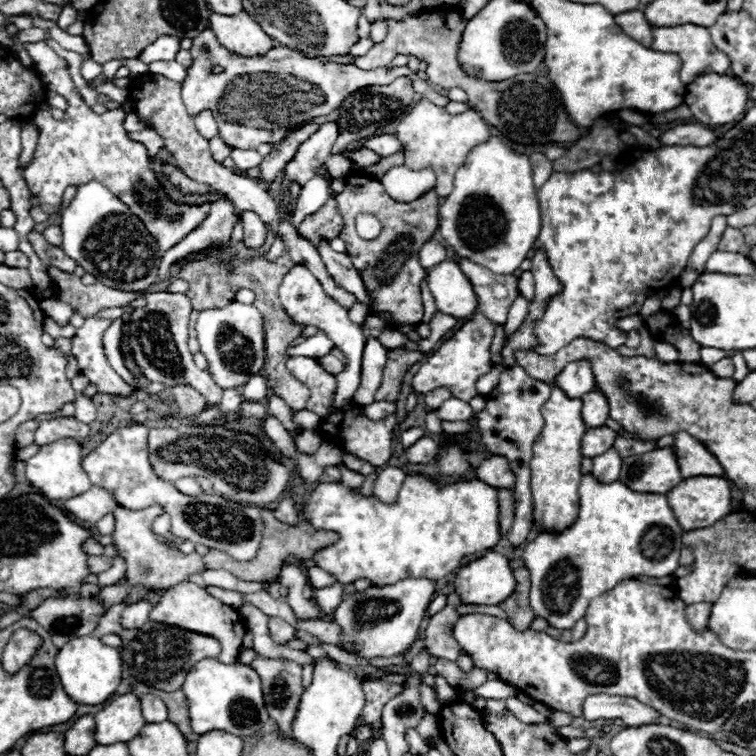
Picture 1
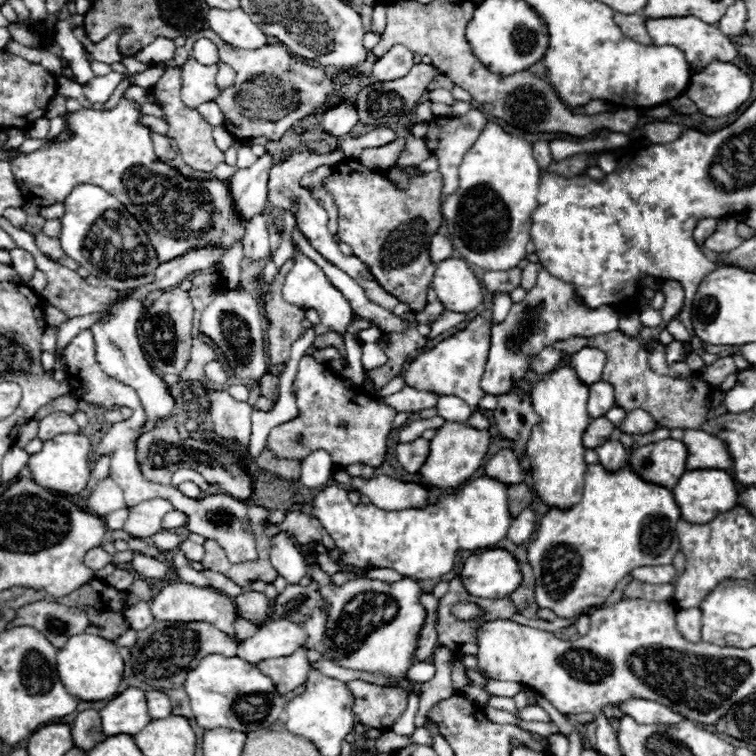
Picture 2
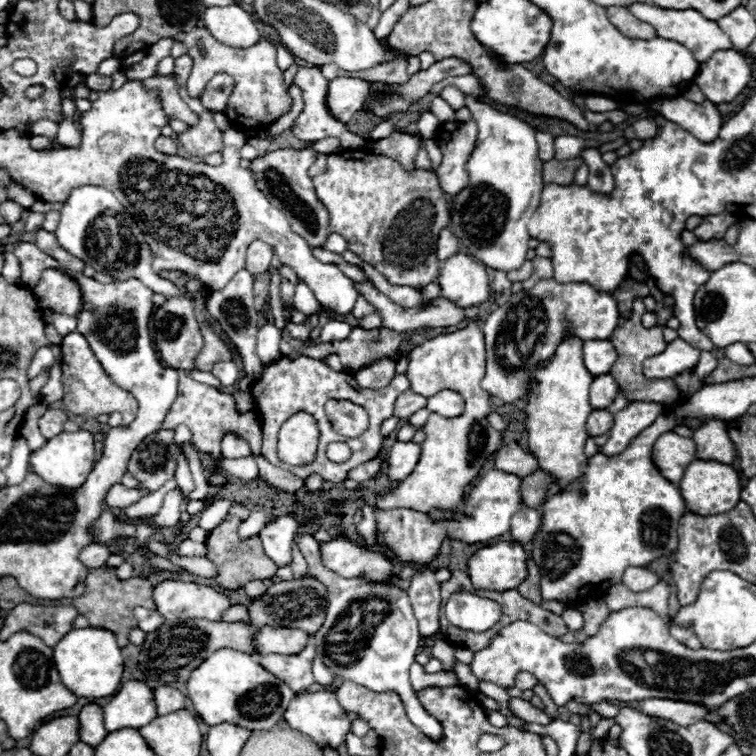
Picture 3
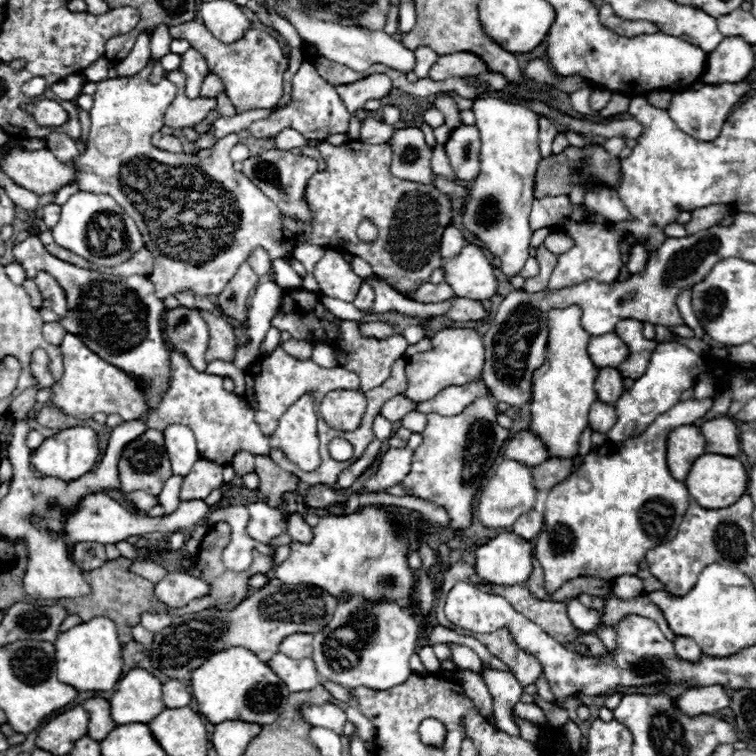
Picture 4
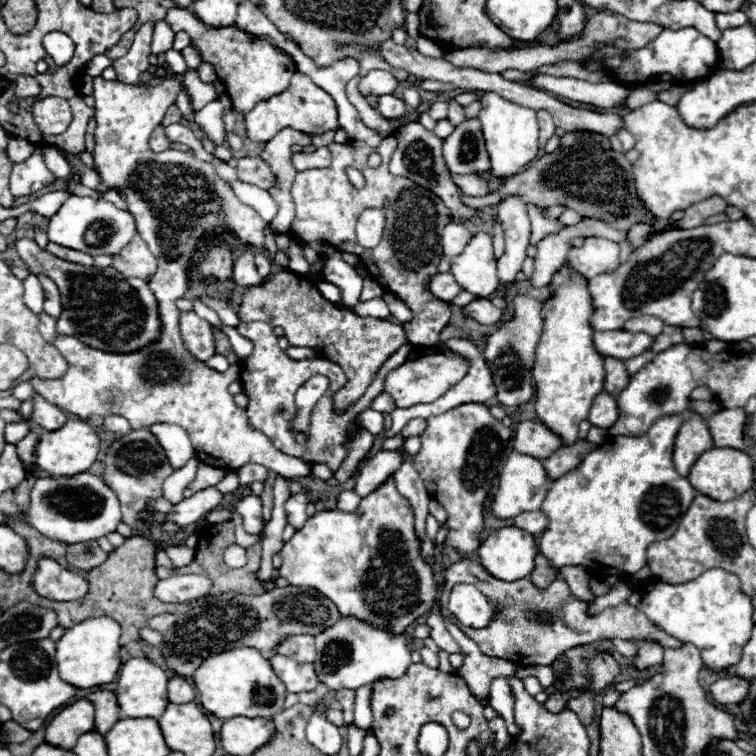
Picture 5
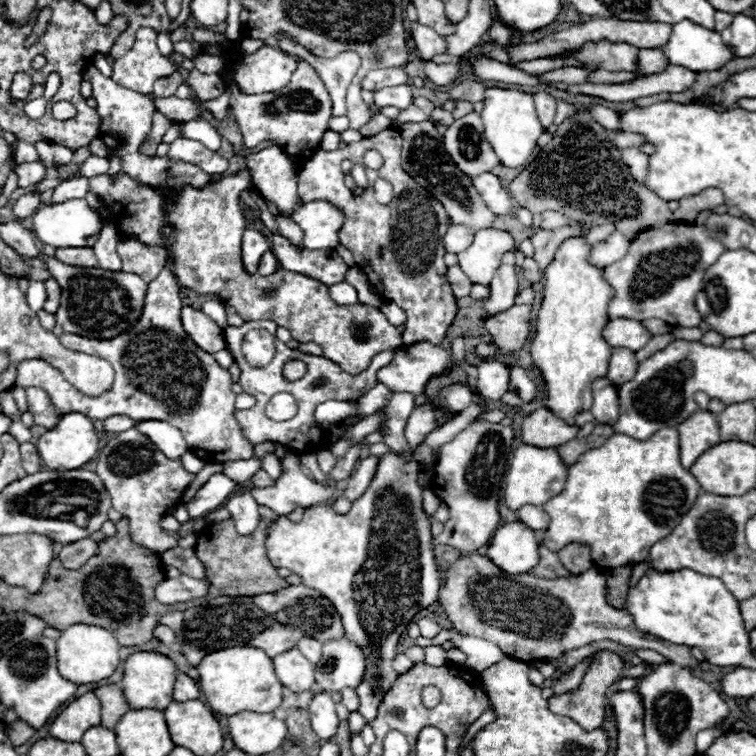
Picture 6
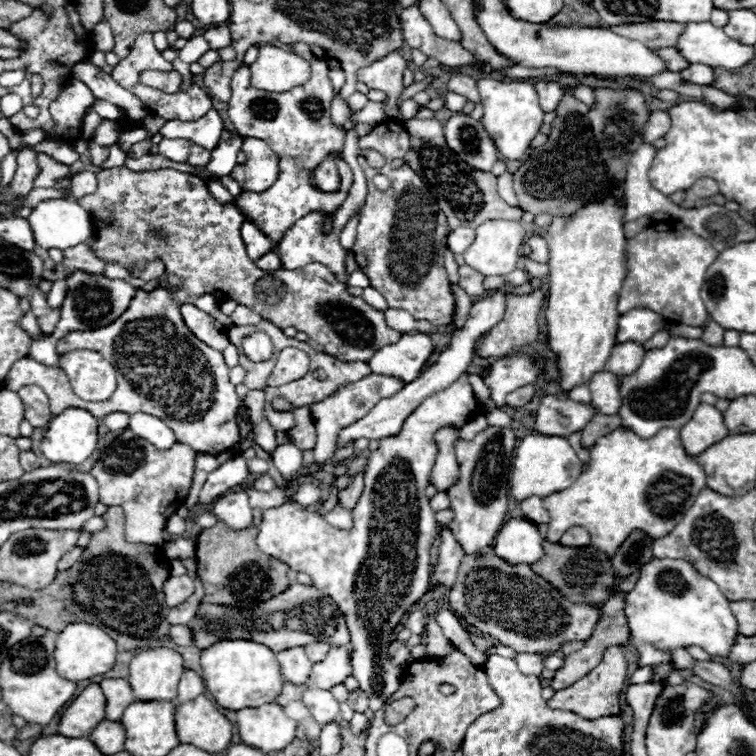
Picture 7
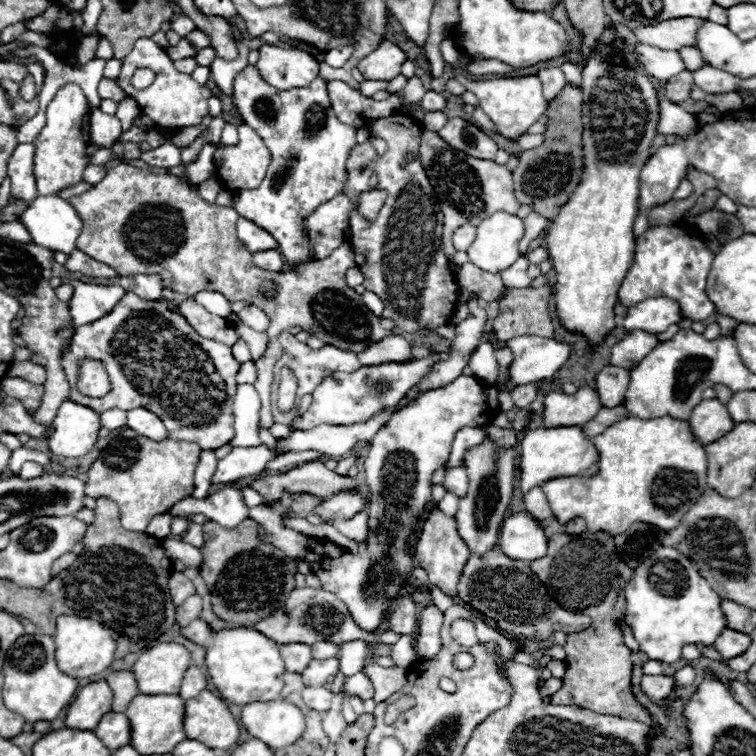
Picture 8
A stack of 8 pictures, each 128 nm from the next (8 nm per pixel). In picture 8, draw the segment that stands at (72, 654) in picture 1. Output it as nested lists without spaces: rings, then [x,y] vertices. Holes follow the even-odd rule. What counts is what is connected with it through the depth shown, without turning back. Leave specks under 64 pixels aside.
[[[58,616],[54,640],[56,640],[56,664],[68,676],[88,678],[92,674],[104,672],[114,662],[116,642],[100,622],[94,622],[90,618]]]

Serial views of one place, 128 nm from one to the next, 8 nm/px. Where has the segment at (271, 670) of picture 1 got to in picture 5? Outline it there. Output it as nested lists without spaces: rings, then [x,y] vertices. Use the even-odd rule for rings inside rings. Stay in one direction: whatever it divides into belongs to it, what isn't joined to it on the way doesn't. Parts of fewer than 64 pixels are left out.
[[[282,654],[272,656],[270,664],[274,666],[274,672],[278,674],[278,678],[282,678],[288,692],[310,692],[320,684],[314,672],[314,664],[308,664],[308,662],[302,664]]]

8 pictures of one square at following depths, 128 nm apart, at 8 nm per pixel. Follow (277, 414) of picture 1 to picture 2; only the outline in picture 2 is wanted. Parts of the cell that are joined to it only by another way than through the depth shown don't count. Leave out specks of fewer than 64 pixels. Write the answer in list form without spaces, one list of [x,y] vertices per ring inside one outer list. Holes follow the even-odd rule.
[[[266,374],[266,376],[262,376],[262,380],[260,380],[258,386],[260,386],[260,394],[266,396],[268,400],[272,400],[272,404],[276,404],[276,400],[278,400],[278,388],[280,388],[278,376]]]

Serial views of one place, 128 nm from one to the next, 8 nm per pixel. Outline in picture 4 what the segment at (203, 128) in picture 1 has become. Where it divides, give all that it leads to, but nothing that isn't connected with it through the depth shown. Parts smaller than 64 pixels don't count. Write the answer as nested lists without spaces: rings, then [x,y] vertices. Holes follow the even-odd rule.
[[[208,74],[202,82],[202,90],[200,90],[200,96],[204,98],[216,98],[220,92],[224,92],[224,84],[222,80],[216,76],[216,74]]]

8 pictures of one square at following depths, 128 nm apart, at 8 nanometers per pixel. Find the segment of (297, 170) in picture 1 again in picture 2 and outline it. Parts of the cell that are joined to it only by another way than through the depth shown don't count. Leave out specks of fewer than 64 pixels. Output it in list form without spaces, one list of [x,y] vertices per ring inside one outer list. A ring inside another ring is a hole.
[[[340,104],[340,106],[324,112],[322,132],[332,138],[340,138],[340,136],[348,134],[356,126],[356,122],[358,122],[358,118],[354,118],[354,108],[348,104]]]

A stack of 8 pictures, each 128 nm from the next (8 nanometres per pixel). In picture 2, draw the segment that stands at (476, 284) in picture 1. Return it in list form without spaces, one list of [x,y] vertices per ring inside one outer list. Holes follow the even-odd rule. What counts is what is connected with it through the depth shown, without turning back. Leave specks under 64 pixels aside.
[[[520,268],[508,270],[508,272],[484,272],[482,274],[482,286],[494,294],[494,292],[512,292],[520,286]]]

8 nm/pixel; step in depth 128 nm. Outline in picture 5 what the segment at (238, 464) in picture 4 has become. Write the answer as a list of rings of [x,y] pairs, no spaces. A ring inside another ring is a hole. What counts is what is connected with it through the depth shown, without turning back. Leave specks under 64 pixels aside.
[[[254,462],[240,466],[236,472],[238,472],[238,478],[240,478],[240,484],[242,486],[246,486],[250,482],[256,482],[256,480],[258,482],[264,482],[266,476],[268,476],[268,468],[260,466],[260,464],[254,464]]]

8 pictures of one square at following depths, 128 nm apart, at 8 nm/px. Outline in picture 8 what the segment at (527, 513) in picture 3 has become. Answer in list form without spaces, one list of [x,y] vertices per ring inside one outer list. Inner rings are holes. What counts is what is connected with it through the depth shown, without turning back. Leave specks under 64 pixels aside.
[[[534,488],[534,490],[526,492],[524,494],[524,506],[526,506],[526,512],[530,512],[536,520],[544,520],[544,518],[552,516],[550,506],[546,502],[546,494],[542,492],[542,488]]]

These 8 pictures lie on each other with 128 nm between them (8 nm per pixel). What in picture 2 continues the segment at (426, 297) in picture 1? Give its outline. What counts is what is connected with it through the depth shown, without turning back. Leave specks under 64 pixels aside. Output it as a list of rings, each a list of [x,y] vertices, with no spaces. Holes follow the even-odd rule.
[[[432,288],[428,290],[427,301],[426,308],[416,314],[416,320],[418,320],[418,324],[428,324],[430,326],[444,312],[444,306],[438,302],[438,298],[436,298]]]

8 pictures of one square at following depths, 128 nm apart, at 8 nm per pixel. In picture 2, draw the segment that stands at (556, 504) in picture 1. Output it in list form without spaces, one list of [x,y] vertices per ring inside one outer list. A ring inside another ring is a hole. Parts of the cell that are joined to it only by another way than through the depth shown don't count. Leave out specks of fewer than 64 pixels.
[[[560,366],[554,374],[548,374],[544,380],[532,386],[530,398],[534,412],[542,416],[540,426],[534,426],[526,448],[526,454],[530,458],[532,488],[540,502],[544,502],[548,508],[572,508],[580,502],[584,472],[588,468],[584,462],[582,446],[582,434],[590,424],[590,416],[586,410],[588,388],[578,382],[570,366]]]

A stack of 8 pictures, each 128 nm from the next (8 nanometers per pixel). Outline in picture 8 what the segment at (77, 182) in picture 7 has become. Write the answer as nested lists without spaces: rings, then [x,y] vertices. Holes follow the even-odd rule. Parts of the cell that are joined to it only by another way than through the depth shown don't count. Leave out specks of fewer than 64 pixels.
[[[88,166],[86,170],[84,170],[84,182],[88,182],[88,184],[92,184],[92,186],[96,186],[102,178],[104,178],[104,174],[106,174],[106,168],[104,166]]]

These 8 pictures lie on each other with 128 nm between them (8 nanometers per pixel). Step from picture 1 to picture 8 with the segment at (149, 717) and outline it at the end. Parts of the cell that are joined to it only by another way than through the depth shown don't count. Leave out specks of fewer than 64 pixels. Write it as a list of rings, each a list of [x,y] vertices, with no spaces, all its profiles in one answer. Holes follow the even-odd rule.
[[[190,666],[186,670],[182,686],[180,686],[180,698],[182,700],[190,700],[190,698],[198,696],[206,688],[206,684],[208,684],[208,680],[206,680],[204,672],[198,666]]]

